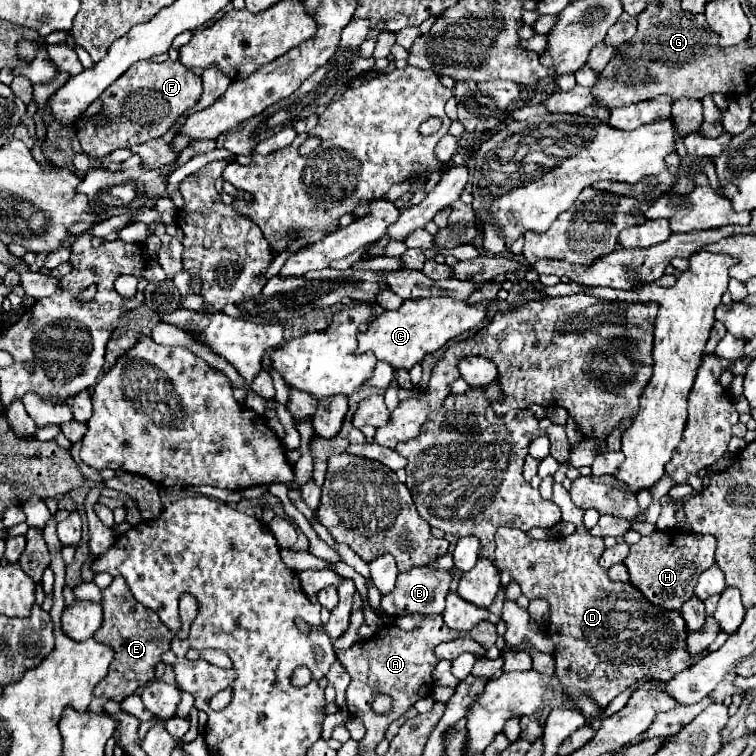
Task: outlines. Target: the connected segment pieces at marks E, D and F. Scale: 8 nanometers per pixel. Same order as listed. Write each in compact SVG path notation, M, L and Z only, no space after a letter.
M115 578L111 586L103 590L103 624L95 632L95 640L113 648L115 658L109 666L109 674L95 686L93 696L101 696L107 700L121 702L125 696L133 694L137 688L143 688L149 680L153 680L153 672L161 654L169 650L171 640L175 634L159 620L159 616L145 606L141 606L127 588L123 578Z
M553 484L553 502L561 508L563 520L573 522L573 524L577 526L577 532L575 532L575 534L571 534L571 536L553 536L553 538L547 538L547 540L533 540L533 538L529 538L529 536L527 536L525 532L521 532L521 530L503 526L503 528L499 528L499 530L495 532L495 544L497 544L495 556L497 556L497 568L511 572L511 578L521 586L523 596L527 596L529 600L535 600L535 598L545 598L545 600L549 600L549 604L551 604L551 620L549 620L549 624L547 624L547 634L549 634L551 640L555 642L555 654L553 654L553 656L555 656L557 678L563 682L563 686L567 688L567 692L569 692L573 698L579 696L579 694L583 694L583 692L589 692L589 696L591 696L597 704L603 704L603 706L605 706L605 704L609 704L619 692L623 692L627 686L631 686L633 682L637 682L637 680L639 680L641 676L645 676L645 674L651 674L651 676L657 678L657 680L669 680L671 676L675 676L675 674L683 672L685 668L689 668L689 666L693 664L693 658L685 652L687 630L685 630L683 618L681 618L677 612L667 612L667 610L661 610L661 608L649 604L649 602L641 596L641 592L635 592L635 588L633 588L629 582L613 582L613 580L609 580L607 570L599 566L599 556L601 556L601 552L603 552L603 538L591 536L589 530L583 526L583 510L577 508L577 506L571 502L569 492L567 492L561 484Z
M151 60L135 62L123 76L119 76L101 96L103 106L109 116L109 126L95 126L89 120L85 126L79 128L77 138L81 148L89 156L103 158L117 148L131 148L135 144L143 144L147 140L163 136L175 120L191 106L197 104L203 92L201 78L195 76L191 70L181 66L179 62L165 60L155 64Z

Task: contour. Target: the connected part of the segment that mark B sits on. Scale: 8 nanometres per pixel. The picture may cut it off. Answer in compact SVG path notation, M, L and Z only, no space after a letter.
M425 566L401 572L391 594L381 598L381 606L389 616L441 614L449 592L451 576L445 570L429 570Z

